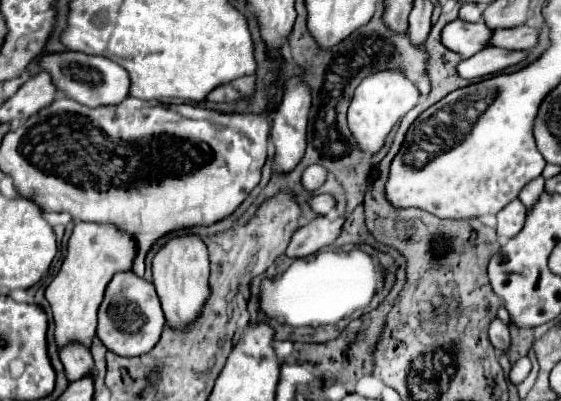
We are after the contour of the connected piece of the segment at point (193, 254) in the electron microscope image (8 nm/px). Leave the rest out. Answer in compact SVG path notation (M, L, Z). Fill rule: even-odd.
M184 234L168 238L152 258L152 282L162 302L166 322L172 328L186 326L190 320L198 318L210 290L208 290L208 252L206 244L196 234Z

